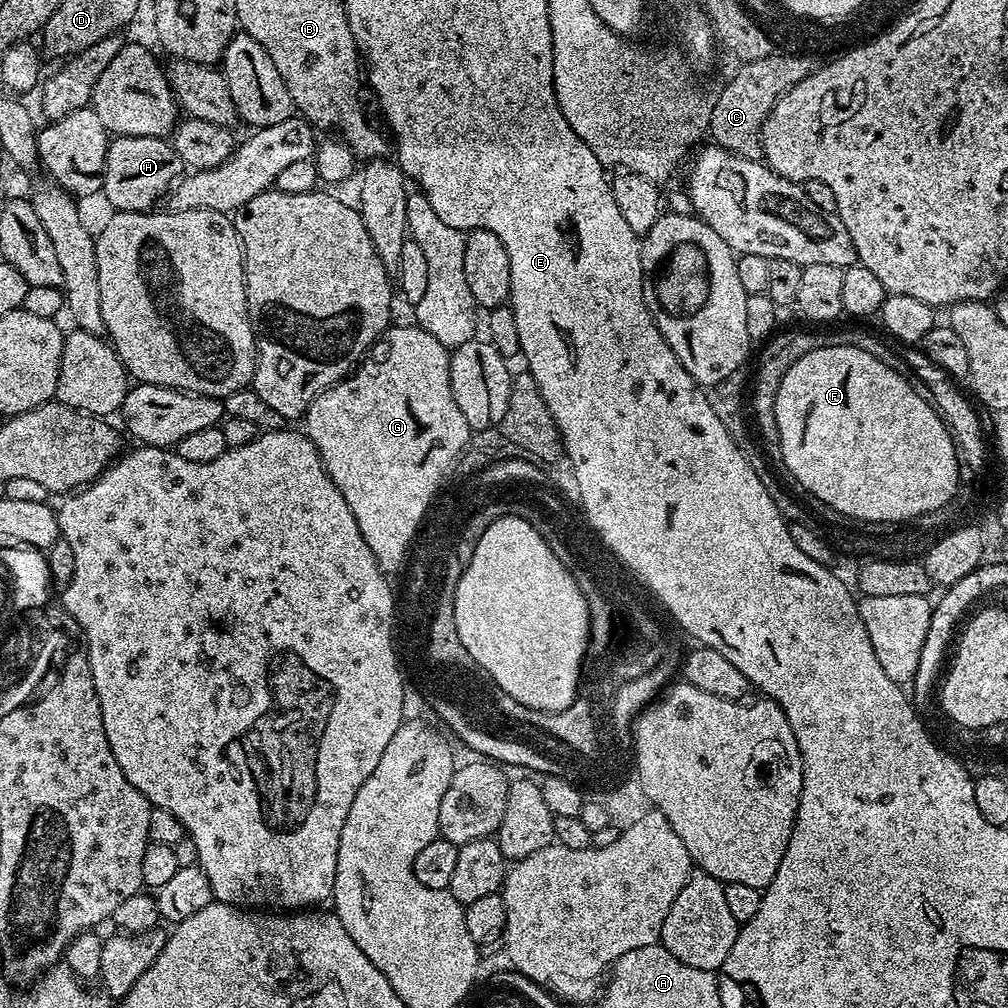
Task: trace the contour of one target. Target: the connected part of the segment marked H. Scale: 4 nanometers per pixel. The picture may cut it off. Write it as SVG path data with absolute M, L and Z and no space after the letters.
M118 136L108 146L102 196L108 199L109 206L116 212L146 212L155 209L156 199L160 195L163 197L177 183L180 171L182 165L178 154L167 139L159 136Z

